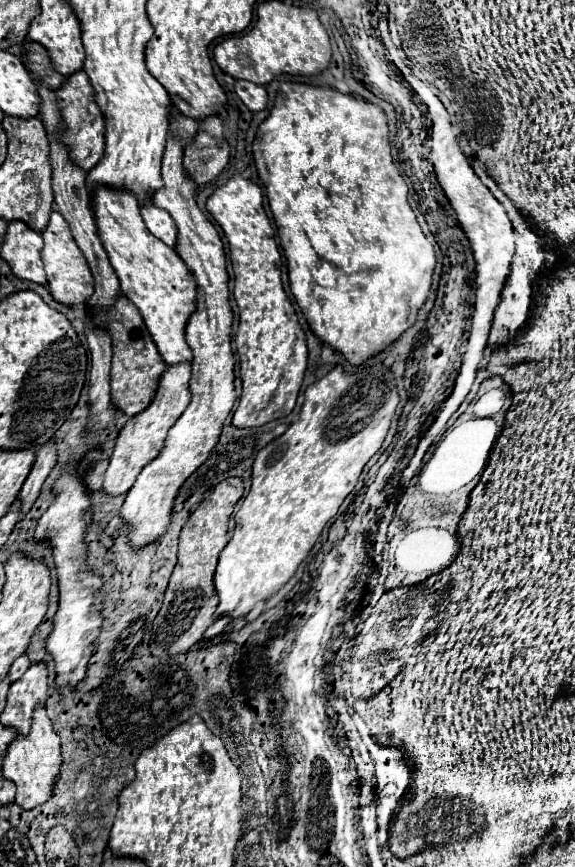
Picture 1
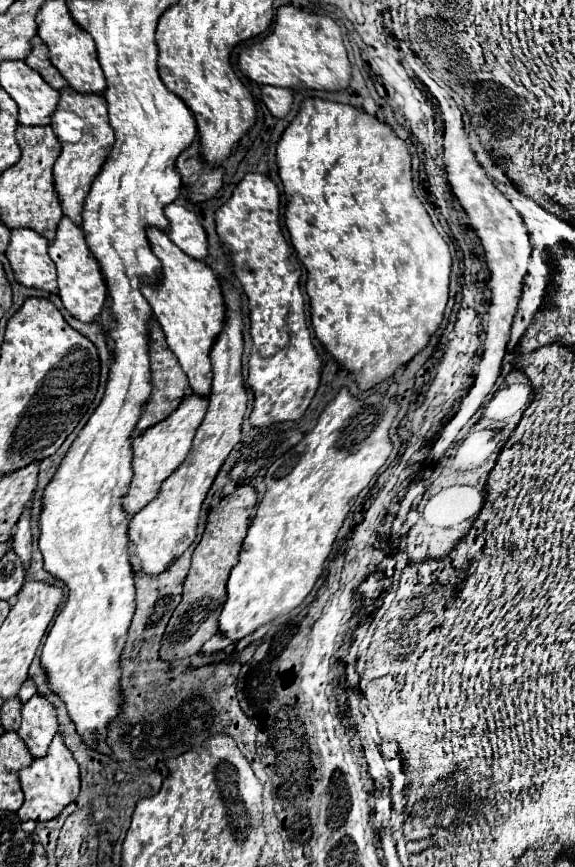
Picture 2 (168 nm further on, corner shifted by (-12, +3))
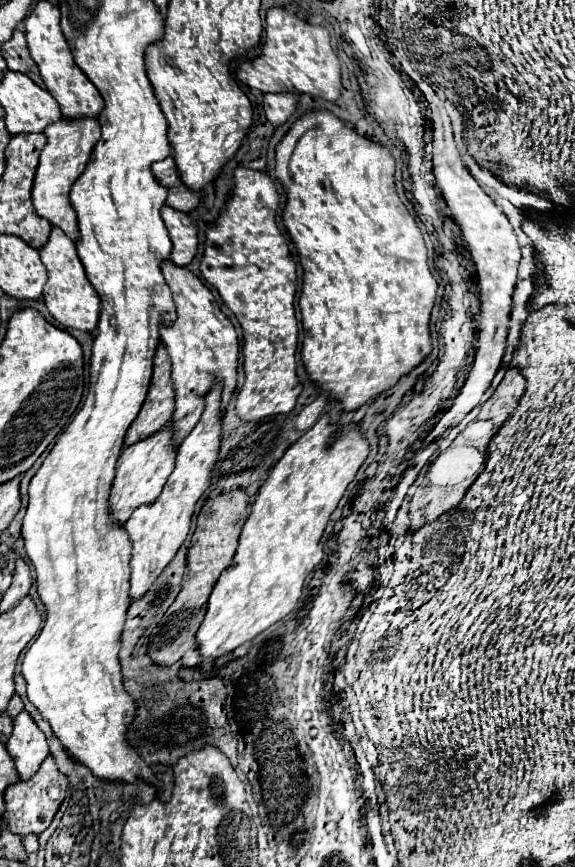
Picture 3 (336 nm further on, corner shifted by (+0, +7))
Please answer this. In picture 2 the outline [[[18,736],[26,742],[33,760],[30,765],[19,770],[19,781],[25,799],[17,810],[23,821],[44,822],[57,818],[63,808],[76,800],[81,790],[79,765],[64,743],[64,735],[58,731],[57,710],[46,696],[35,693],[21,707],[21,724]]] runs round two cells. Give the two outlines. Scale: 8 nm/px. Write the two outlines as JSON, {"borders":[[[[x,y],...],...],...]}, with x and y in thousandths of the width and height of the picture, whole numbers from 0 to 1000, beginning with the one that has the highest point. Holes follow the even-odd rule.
{"borders":[[[[61,799],[37,815],[37,835],[31,849],[45,856],[56,873],[82,870],[90,852],[101,843],[99,819],[80,803]]],[[[97,843],[78,872],[57,873],[52,882],[33,888],[33,901],[43,922],[30,934],[30,939],[40,947],[77,948],[90,946],[106,939],[117,927],[132,923],[141,911],[137,882],[111,857],[111,848],[104,843]]]]}

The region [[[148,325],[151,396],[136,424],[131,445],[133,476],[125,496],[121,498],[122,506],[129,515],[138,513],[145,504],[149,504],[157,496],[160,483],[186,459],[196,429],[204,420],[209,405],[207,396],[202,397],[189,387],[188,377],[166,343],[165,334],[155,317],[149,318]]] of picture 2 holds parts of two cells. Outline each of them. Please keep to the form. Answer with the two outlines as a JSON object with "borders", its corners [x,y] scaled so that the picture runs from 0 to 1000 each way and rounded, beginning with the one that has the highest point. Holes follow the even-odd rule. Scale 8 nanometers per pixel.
{"borders":[[[[270,366],[259,367],[259,418],[263,428],[263,457],[254,464],[247,478],[237,489],[235,502],[256,497],[257,494],[270,491],[280,484],[285,484],[301,473],[315,466],[315,461],[323,456],[323,449],[329,448],[327,435],[318,429],[313,420],[289,396],[287,385],[282,377],[270,369]]],[[[329,446],[323,449],[323,456],[315,461],[315,466],[289,483],[257,494],[256,497],[233,502],[228,513],[231,549],[217,572],[210,574],[212,584],[224,594],[240,592],[240,588],[245,588],[252,581],[259,581],[273,572],[278,557],[323,529],[341,495],[355,484],[362,467],[360,457],[351,458],[350,454]]]]}

